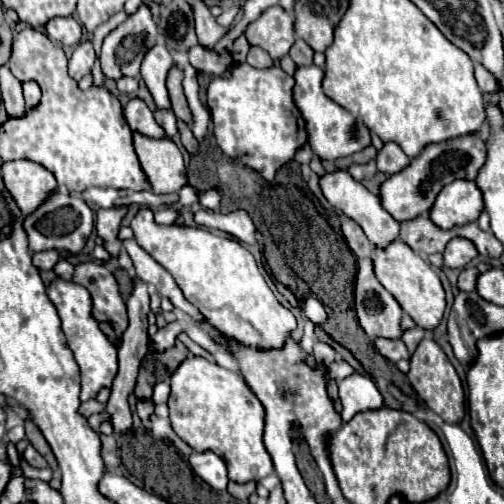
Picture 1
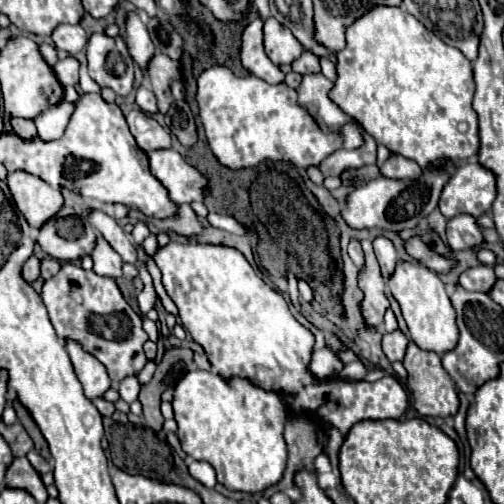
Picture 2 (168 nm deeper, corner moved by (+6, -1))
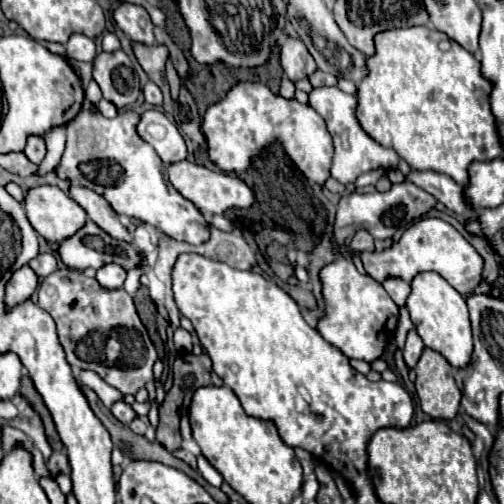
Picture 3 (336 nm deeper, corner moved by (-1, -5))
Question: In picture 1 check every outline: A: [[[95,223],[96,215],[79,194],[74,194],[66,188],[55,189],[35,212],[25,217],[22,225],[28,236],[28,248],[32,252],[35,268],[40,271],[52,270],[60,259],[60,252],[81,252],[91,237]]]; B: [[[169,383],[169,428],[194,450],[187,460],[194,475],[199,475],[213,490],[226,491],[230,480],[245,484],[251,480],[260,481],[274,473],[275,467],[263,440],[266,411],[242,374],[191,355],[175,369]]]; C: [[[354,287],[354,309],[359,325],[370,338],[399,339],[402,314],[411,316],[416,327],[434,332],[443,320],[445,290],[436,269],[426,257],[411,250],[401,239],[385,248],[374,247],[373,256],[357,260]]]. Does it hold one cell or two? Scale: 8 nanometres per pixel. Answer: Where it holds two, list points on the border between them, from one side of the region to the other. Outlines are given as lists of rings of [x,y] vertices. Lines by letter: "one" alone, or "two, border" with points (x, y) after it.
A: two, border (60, 251), (46, 249), (32, 253)
B: two, border (194, 452), (208, 450), (215, 453), (224, 463), (229, 480)
C: two, border (373, 256), (371, 258), (372, 266), (376, 279), (404, 312)

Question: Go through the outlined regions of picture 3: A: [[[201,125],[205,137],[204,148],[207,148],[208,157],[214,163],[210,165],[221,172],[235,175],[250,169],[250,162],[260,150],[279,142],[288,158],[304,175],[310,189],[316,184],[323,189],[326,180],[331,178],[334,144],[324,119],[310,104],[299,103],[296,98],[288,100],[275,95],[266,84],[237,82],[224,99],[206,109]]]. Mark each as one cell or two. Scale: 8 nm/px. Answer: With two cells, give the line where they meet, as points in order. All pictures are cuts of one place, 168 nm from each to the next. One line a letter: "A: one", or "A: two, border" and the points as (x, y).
A: one

